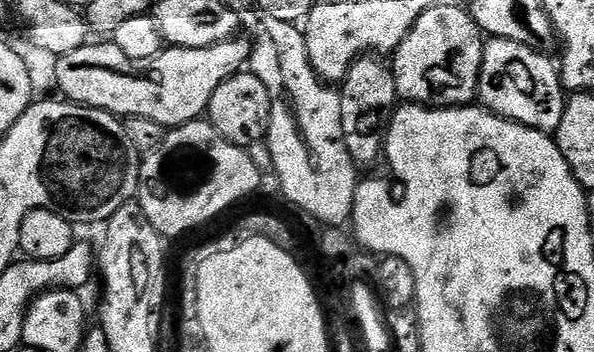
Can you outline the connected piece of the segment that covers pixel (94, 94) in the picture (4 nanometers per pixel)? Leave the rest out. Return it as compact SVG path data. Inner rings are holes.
M239 35L230 41L222 41L221 43L210 45L204 49L177 49L174 47L167 47L153 58L129 59L125 57L124 52L119 50L118 47L112 43L106 43L106 45L94 45L94 43L88 43L82 45L77 51L69 51L68 53L62 54L62 56L56 60L59 62L54 62L53 68L55 67L55 81L59 84L60 91L63 92L60 94L62 94L66 100L76 105L88 105L90 109L104 109L105 112L114 113L115 116L120 119L126 119L128 117L144 117L145 119L153 119L153 123L161 123L164 127L174 127L177 125L184 125L190 121L198 121L206 114L207 104L213 95L213 91L217 91L217 87L221 87L221 83L226 77L231 76L233 73L240 72L240 70L250 62L252 48L252 42L248 40L246 36Z

